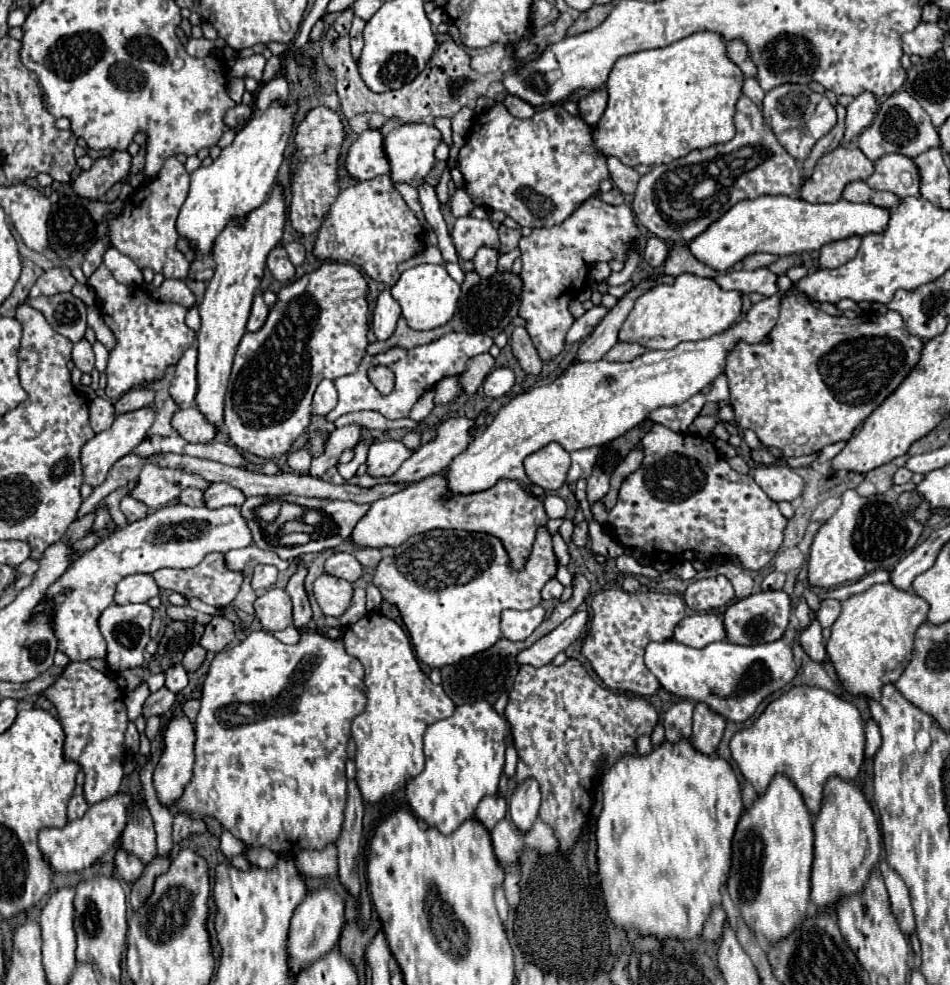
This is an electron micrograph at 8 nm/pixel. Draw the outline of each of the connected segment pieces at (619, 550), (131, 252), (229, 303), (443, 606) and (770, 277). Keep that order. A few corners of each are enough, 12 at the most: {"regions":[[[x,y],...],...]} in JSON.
{"regions":[[[585,479],[577,481],[579,499],[587,521],[592,550],[616,559],[624,547],[593,519],[585,499]],[[169,157],[109,221],[139,269],[185,281],[175,221],[189,173]],[[283,185],[213,243],[199,303],[195,403],[215,425],[267,255]],[[427,531],[383,547],[373,585],[433,667],[493,647],[505,609],[557,573],[537,531]],[[769,267],[731,271],[715,277],[723,289],[757,291],[771,297],[779,275]]]}

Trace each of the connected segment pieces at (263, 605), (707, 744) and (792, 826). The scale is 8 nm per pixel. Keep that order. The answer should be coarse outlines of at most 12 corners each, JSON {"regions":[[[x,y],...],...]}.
{"regions":[[[271,587],[255,599],[255,615],[267,631],[293,623],[291,597]],[[707,703],[695,705],[691,743],[713,755],[725,719]],[[775,775],[737,823],[727,889],[769,943],[807,913],[813,817]]]}

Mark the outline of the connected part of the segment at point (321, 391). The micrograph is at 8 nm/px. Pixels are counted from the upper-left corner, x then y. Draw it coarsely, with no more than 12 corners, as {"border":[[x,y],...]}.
{"border":[[323,379],[313,395],[313,413],[327,415],[337,405],[333,381]]}

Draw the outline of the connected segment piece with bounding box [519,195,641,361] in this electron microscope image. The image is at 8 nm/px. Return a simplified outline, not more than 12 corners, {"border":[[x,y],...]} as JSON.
{"border":[[597,195],[521,237],[519,317],[541,357],[563,351],[595,263],[641,231]]}

